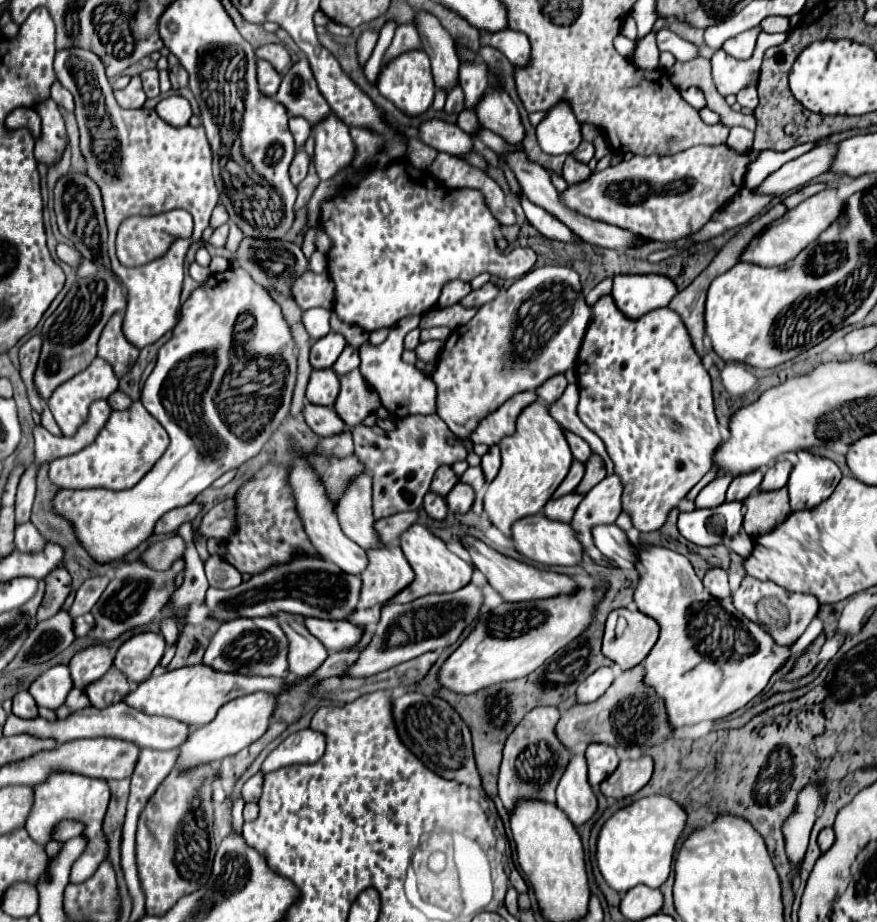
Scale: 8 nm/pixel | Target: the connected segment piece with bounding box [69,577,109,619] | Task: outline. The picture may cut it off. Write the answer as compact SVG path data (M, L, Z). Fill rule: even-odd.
M91 577L91 579L87 579L87 581L79 587L79 591L75 593L75 601L73 601L71 609L69 609L71 619L77 619L79 615L89 613L91 607L93 607L93 605L97 603L97 599L101 597L101 593L105 591L107 583L109 583L109 577Z

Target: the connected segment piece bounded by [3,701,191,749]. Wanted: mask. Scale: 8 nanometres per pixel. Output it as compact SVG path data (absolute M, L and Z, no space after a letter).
M125 701L115 703L107 709L95 709L89 707L87 711L77 711L77 715L71 715L69 719L57 719L55 723L43 719L43 717L35 717L35 719L19 719L17 715L9 715L5 721L5 729L3 735L17 735L21 731L29 731L31 735L43 735L43 737L53 737L59 743L65 741L73 741L73 739L85 739L85 737L113 737L113 739L123 739L129 743L135 743L137 747L145 749L175 749L181 745L181 739L185 739L185 735L189 735L191 727L169 719L169 717L149 717L133 707L129 707Z

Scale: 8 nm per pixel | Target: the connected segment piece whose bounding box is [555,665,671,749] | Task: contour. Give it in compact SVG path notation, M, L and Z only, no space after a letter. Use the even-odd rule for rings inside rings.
M641 665L623 671L597 701L569 707L555 725L557 739L567 749L573 749L577 743L583 745L607 743L611 747L625 747L625 745L651 747L661 743L661 739L669 737L671 731L669 723L665 723L665 707L653 695L653 691L643 687L641 673L643 673Z

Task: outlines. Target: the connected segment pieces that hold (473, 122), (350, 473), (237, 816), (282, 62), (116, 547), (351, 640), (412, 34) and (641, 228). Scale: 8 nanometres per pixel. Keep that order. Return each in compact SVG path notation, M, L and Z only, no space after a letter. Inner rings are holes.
M465 109L459 113L457 117L457 125L465 131L465 133L475 133L475 129L479 127L479 121L477 121L477 115L473 115L471 109Z
M309 453L309 459L313 459L313 467L317 467L317 473L321 475L321 479L325 479L325 487L333 501L341 495L345 481L353 479L357 473L363 471L355 455L337 461L337 459L321 459L315 453Z
M240 795L237 798L237 803L233 805L232 808L232 825L233 831L237 833L237 835L241 835L241 827L243 827L243 808L245 805L245 801Z
M269 43L269 45L259 47L259 49L257 49L257 57L259 57L259 59L267 59L269 63L273 63L273 67L275 67L279 73L281 73L281 71L289 65L289 61L291 61L287 49L285 49L281 43Z
M239 267L212 274L183 303L181 319L173 329L173 337L159 349L157 365L141 391L141 403L169 433L171 443L167 451L135 487L123 491L61 489L53 501L55 511L75 525L83 547L95 561L107 563L113 559L121 559L153 533L155 523L167 511L191 503L215 479L219 479L223 473L231 469L241 467L247 459L255 457L263 449L273 431L289 415L295 377L297 363L293 351L293 337L287 321L283 319L281 307L271 299L271 295L263 287L257 287L257 283L253 283L253 279L249 279L249 275L245 275L245 271L241 271Z
M313 617L313 619L305 619L305 625L327 647L329 653L355 647L363 637L361 627L349 621L331 621L331 619Z
M413 23L399 25L397 31L395 31L395 37L393 37L393 43L391 43L391 47L387 49L385 61L397 57L399 53L411 51L411 49L419 49L419 35L417 35L417 29L415 29Z
M697 145L669 157L635 155L631 161L621 161L591 173L581 183L567 185L559 199L567 209L589 219L635 231L645 239L673 241L699 231L743 187L743 177L753 157L755 151L737 155L727 145Z

